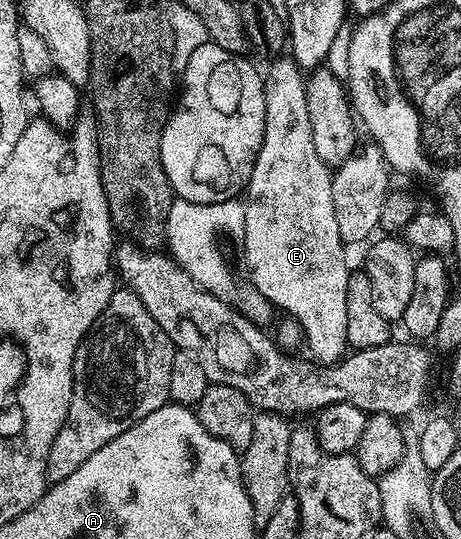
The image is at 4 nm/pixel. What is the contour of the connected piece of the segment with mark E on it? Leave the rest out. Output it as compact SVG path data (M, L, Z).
M280 56L275 59L276 62L269 68L268 74L263 75L264 80L264 99L266 100L266 120L264 121L264 135L262 136L262 148L256 157L254 164L254 172L248 181L248 189L246 191L246 201L244 202L244 233L242 241L244 241L244 262L252 269L251 289L259 292L267 300L271 302L277 311L282 311L287 317L295 318L299 322L303 330L303 341L306 343L306 349L312 354L311 357L320 364L335 364L349 353L350 347L348 337L346 336L346 288L348 287L348 275L350 267L348 267L348 258L344 255L346 244L340 238L340 229L338 228L338 216L334 208L334 196L332 195L332 175L333 171L318 156L318 152L314 152L314 140L310 132L309 113L306 112L306 85L305 75L300 68L292 61L291 57Z

